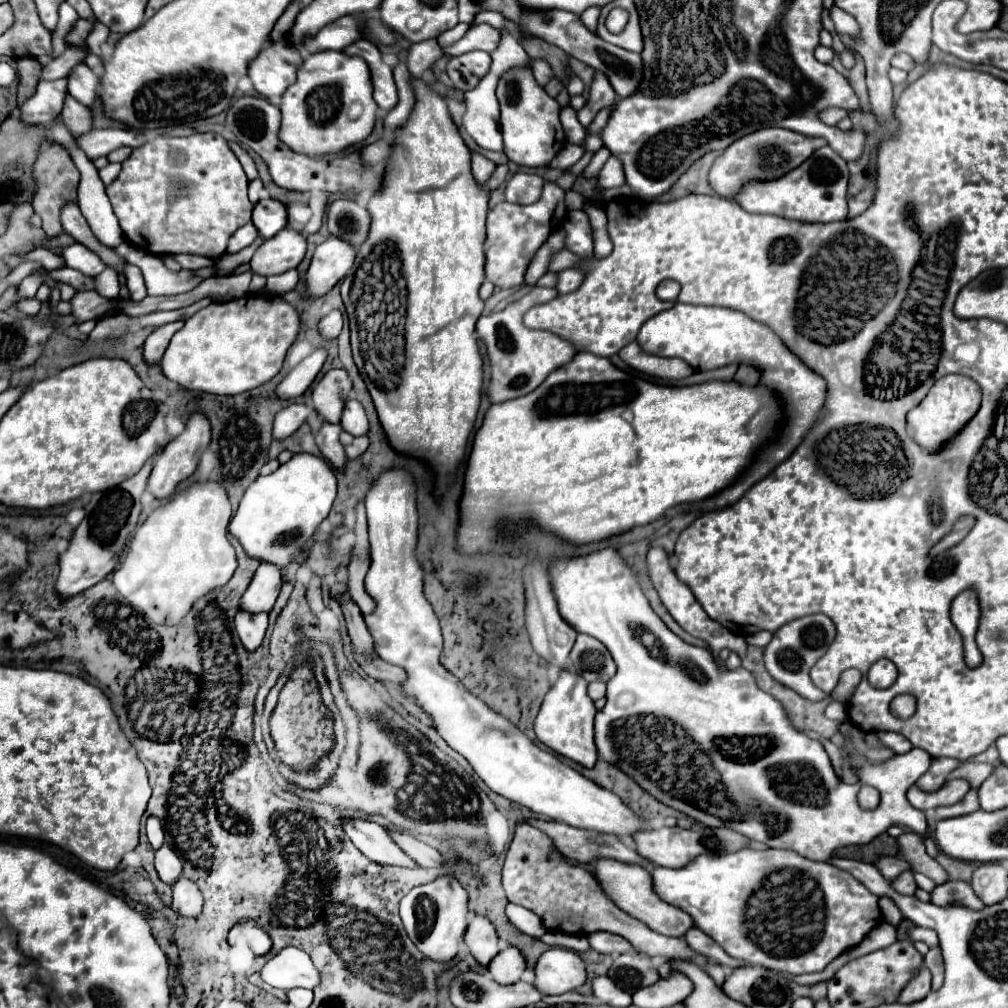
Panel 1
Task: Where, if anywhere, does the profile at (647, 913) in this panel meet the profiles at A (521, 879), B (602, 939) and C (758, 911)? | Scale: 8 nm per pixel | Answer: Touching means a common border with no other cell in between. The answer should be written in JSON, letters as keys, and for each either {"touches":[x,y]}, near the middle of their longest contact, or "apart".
{"A":{"touches":[629,913]},"B":"apart","C":{"touches":[667,901]}}

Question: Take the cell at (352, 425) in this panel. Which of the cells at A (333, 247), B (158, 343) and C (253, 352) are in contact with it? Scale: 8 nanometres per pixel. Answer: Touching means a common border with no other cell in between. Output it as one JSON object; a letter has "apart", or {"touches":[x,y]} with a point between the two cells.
{"A":"apart","B":"apart","C":"apart"}

